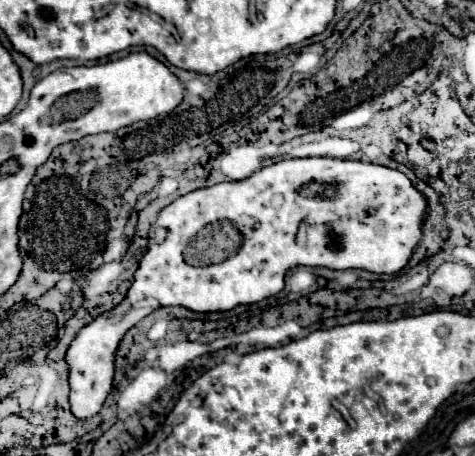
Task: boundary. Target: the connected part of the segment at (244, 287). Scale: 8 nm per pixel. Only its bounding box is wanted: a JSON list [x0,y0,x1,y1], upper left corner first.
[66,158,428,420]

